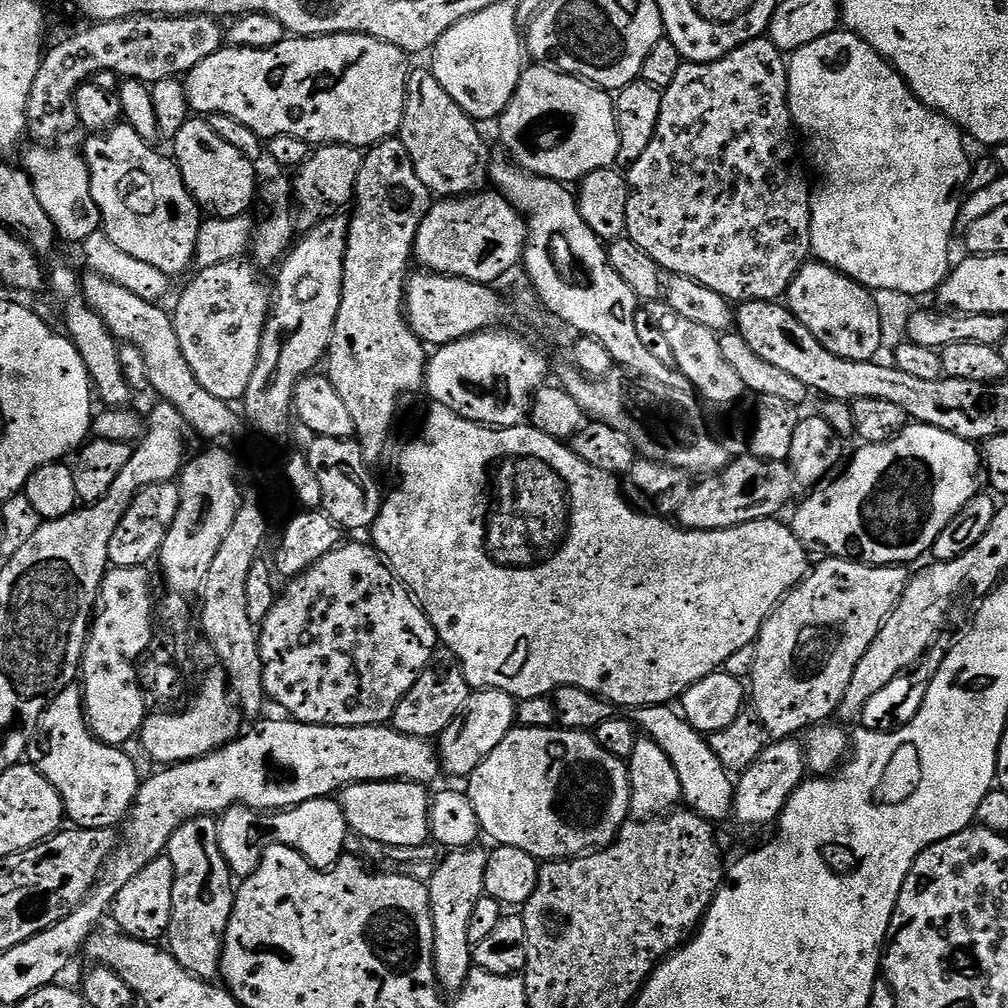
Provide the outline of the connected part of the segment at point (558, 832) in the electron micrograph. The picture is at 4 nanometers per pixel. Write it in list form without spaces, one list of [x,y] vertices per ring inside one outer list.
[[[513,727],[502,742],[467,777],[466,795],[478,814],[480,831],[496,846],[526,850],[537,862],[570,860],[608,847],[629,823],[632,791],[628,765],[598,746],[595,735],[584,730]]]

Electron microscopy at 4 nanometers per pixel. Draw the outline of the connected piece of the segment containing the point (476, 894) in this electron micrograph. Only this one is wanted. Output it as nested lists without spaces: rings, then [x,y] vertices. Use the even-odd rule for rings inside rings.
[[[480,846],[452,850],[448,856],[432,872],[432,877],[427,877],[428,897],[430,898],[430,918],[434,922],[434,974],[440,984],[441,993],[451,994],[460,993],[466,986],[468,975],[472,973],[472,950],[474,945],[470,942],[470,917],[474,906],[478,903],[478,898],[486,895],[486,862],[488,852],[480,849]]]

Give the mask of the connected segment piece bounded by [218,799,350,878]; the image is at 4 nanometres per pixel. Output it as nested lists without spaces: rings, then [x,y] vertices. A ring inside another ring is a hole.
[[[330,801],[330,824],[322,818],[322,832],[271,832],[268,826],[260,828],[258,824],[259,813],[255,809],[244,804],[235,804],[227,811],[221,813],[219,819],[219,845],[223,857],[226,858],[233,875],[238,878],[249,876],[258,868],[262,854],[268,848],[269,843],[290,846],[291,849],[302,853],[307,861],[324,871],[328,871],[345,855],[346,840],[350,837],[350,829],[342,814],[339,801]]]

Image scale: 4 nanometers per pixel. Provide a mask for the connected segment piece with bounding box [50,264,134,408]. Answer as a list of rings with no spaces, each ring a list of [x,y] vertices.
[[[60,264],[50,272],[50,288],[53,288],[62,299],[68,300],[64,312],[62,308],[63,327],[66,335],[71,340],[73,346],[82,354],[82,362],[86,366],[89,378],[92,379],[92,386],[95,395],[101,405],[110,408],[123,408],[129,403],[128,399],[134,396],[134,389],[128,384],[128,380],[122,376],[122,362],[118,362],[118,350],[120,344],[111,330],[106,326],[106,322],[92,308],[84,302],[82,292],[82,280],[72,268]]]

